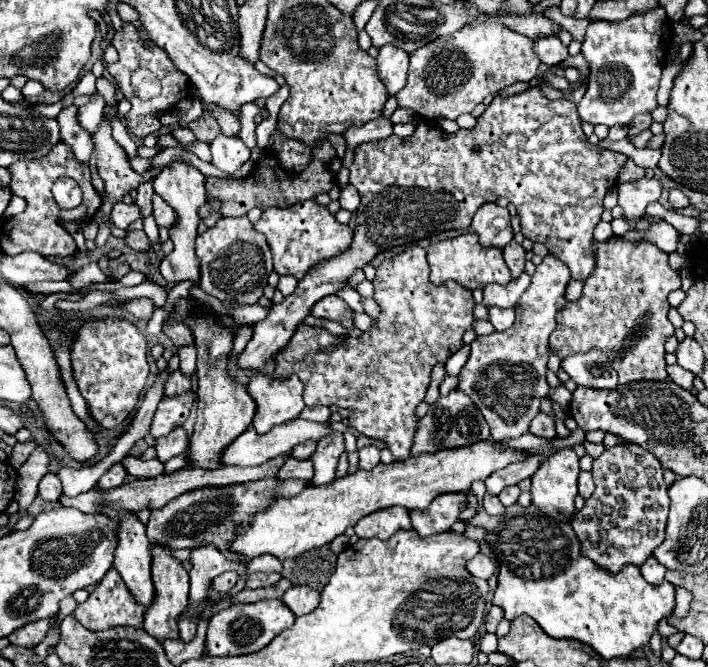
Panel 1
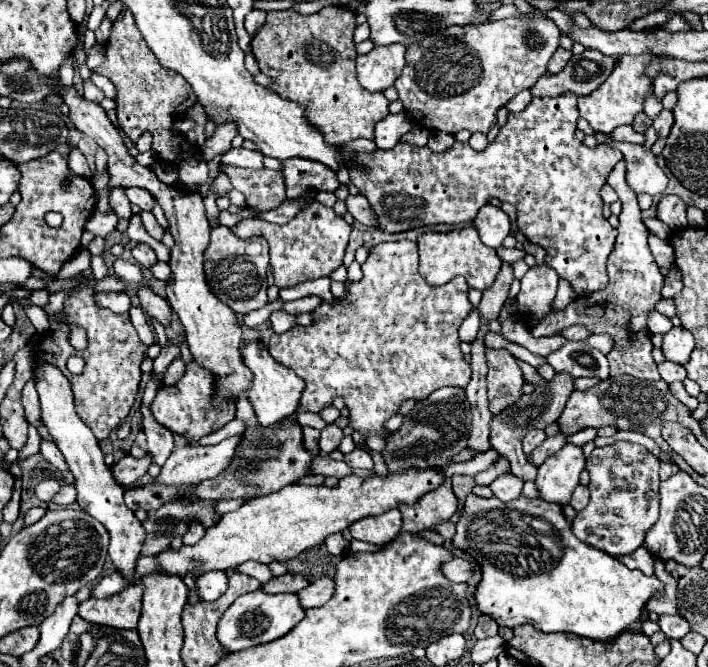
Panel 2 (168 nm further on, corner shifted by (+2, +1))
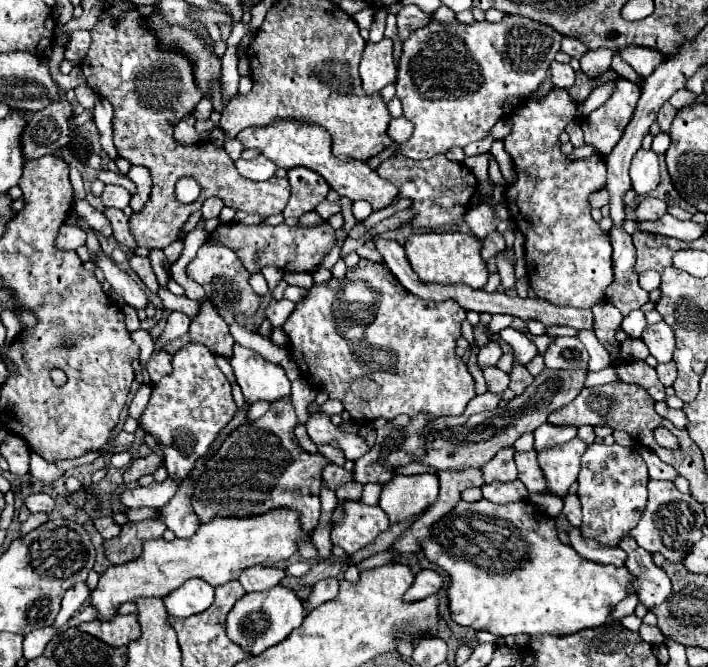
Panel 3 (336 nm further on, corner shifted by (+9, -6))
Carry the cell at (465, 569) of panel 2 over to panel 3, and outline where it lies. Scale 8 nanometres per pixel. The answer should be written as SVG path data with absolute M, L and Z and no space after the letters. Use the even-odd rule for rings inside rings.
M422 570L404 594L404 600L422 600L430 594L436 594L440 588L444 588L444 578L436 570Z

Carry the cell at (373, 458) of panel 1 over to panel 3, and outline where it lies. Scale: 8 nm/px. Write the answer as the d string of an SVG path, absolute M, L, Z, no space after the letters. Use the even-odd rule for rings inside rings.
M328 464L328 466L324 468L324 472L322 472L322 480L326 482L326 486L328 486L330 490L336 490L342 482L352 480L352 472L346 470L346 468L342 468L342 466Z

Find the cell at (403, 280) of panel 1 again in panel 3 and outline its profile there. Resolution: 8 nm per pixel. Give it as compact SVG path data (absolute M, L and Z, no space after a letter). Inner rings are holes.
M362 258L358 262L358 266L348 268L348 274L346 274L344 280L334 278L334 280L330 280L326 284L314 284L310 288L310 294L296 304L296 310L292 312L292 316L288 318L288 322L282 328L284 328L284 332L288 334L288 338L292 342L290 344L292 346L292 356L294 356L296 366L302 372L302 378L306 378L316 390L326 392L330 398L340 400L344 404L344 408L350 412L352 420L370 424L370 422L374 422L380 416L382 418L394 418L398 414L416 414L416 412L428 412L432 416L458 416L458 414L464 412L466 404L476 396L476 392L474 392L474 378L470 376L470 372L468 372L466 364L462 362L462 358L456 356L456 352L454 352L456 340L462 336L462 322L464 320L466 320L466 310L456 300L436 302L436 300L418 298L418 296L410 294L396 280L396 276L390 272L390 268L384 262L372 262L372 260Z

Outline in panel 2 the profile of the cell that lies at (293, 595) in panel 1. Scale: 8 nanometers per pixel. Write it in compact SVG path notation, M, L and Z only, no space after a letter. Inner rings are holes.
M321 577L321 579L313 581L309 587L301 589L297 595L299 595L299 601L301 601L303 609L311 609L311 607L325 605L333 597L333 593L335 593L333 579Z

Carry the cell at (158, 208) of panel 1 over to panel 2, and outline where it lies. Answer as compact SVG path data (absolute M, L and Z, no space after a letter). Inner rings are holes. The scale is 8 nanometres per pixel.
M127 187L127 189L125 189L125 193L127 193L127 199L129 199L135 207L139 207L141 211L151 211L151 207L153 207L153 203L155 203L155 199L151 197L151 193L149 193L147 189Z

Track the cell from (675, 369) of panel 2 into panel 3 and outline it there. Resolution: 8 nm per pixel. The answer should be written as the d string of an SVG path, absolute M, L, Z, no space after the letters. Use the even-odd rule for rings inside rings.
M674 362L658 364L658 366L656 366L656 372L658 372L658 380L660 380L664 386L672 386L672 384L674 384L674 380L676 380L676 364L674 364Z

